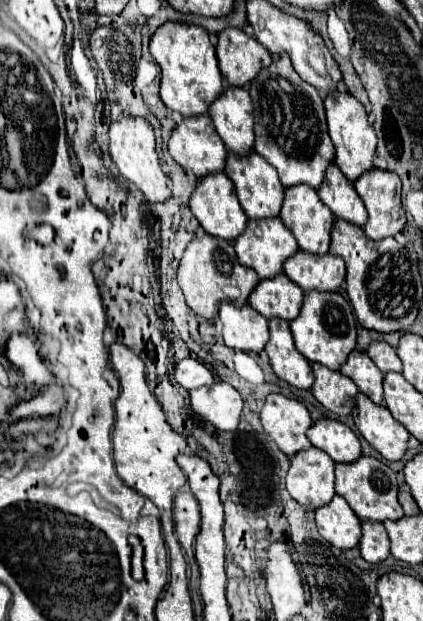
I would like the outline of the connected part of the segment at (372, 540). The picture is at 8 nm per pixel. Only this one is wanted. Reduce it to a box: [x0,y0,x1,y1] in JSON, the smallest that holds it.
[359,520,389,562]

